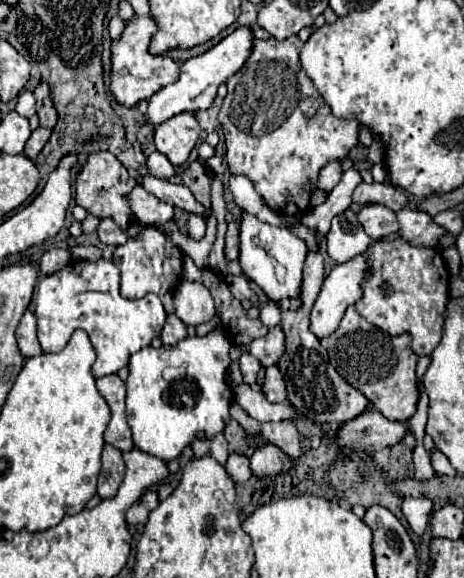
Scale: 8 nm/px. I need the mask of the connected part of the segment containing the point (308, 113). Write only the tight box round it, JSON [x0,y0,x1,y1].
[220,36,358,216]

